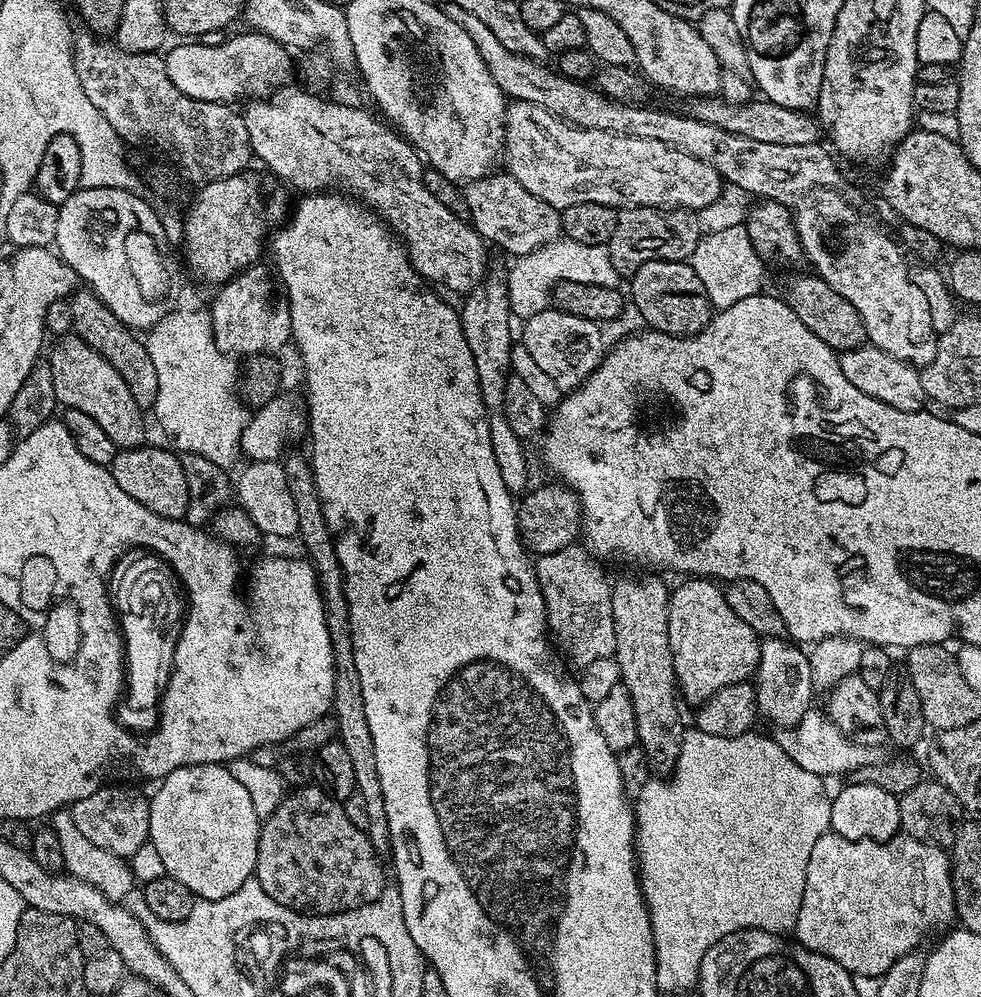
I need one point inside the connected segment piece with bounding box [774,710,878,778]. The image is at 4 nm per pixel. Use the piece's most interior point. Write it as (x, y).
(814, 742)

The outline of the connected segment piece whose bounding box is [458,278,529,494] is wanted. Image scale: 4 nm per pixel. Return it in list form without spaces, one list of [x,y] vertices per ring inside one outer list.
[[[485,278],[481,280],[479,286],[467,293],[463,300],[464,305],[459,305],[458,308],[462,334],[466,334],[466,346],[470,346],[470,354],[474,354],[474,366],[478,370],[478,382],[484,399],[484,408],[489,414],[496,414],[488,422],[490,446],[494,446],[494,459],[498,462],[502,482],[506,482],[509,492],[520,494],[529,487],[528,456],[524,453],[526,444],[518,434],[514,434],[510,422],[500,415],[504,411],[504,388],[508,385],[512,367],[510,354],[514,343],[514,337],[512,337],[514,317],[508,301],[506,279]]]

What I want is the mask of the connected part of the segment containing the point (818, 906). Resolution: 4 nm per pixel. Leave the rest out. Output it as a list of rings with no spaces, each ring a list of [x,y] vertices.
[[[829,830],[822,834],[822,838],[818,838],[818,842],[814,842],[814,850],[810,850],[810,862],[806,866],[806,890],[802,894],[802,906],[798,910],[794,936],[803,948],[809,948],[812,952],[817,952],[834,962],[838,962],[838,966],[842,966],[853,976],[881,977],[886,974],[886,970],[890,970],[890,966],[894,966],[894,962],[898,962],[898,958],[917,951],[921,947],[919,944],[935,928],[945,927],[944,929],[947,929],[953,923],[955,910],[950,856],[945,849],[936,844],[923,844],[903,834],[897,834],[892,839],[881,842],[878,840],[842,838],[837,832]]]

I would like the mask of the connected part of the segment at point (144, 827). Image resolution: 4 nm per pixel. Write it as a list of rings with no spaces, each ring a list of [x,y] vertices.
[[[116,786],[100,788],[94,794],[90,794],[90,798],[82,798],[82,802],[70,805],[74,826],[78,826],[79,832],[85,838],[90,838],[94,846],[102,846],[102,850],[115,856],[132,858],[143,844],[145,847],[149,843],[150,800],[136,788],[112,787]]]

